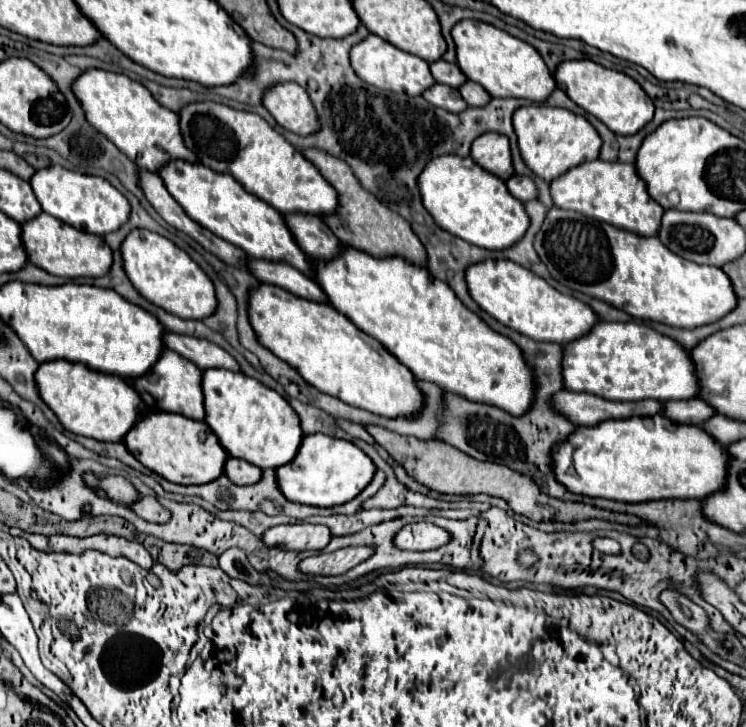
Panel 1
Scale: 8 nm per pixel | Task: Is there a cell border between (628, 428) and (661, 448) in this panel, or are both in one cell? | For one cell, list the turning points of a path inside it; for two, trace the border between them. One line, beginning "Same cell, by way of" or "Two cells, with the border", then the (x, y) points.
Same cell, by way of (648, 436)

